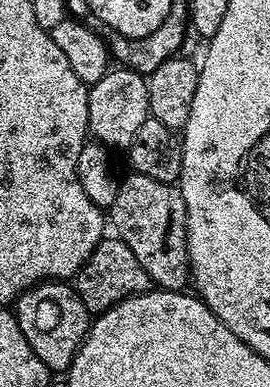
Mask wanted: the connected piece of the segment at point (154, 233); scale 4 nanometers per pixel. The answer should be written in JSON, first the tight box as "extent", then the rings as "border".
{"extent":[108,172,191,291],"border":[[[133,172],[119,181],[116,204],[108,207],[108,222],[113,233],[132,248],[136,260],[144,264],[151,283],[164,290],[185,291],[191,285],[190,257],[186,239],[184,196],[177,185],[152,180]]]}

